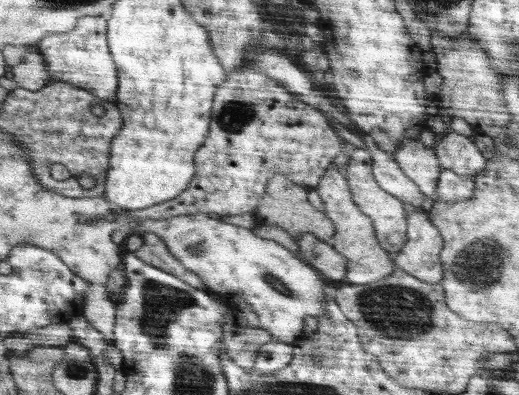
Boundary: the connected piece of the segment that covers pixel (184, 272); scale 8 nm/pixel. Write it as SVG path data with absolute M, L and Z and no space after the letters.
M145 232L141 234L144 239L143 245L134 251L136 256L162 268L163 271L171 272L179 279L185 280L195 289L205 289L204 281L194 271L189 271L179 259L175 257L166 246L166 243L157 234Z

